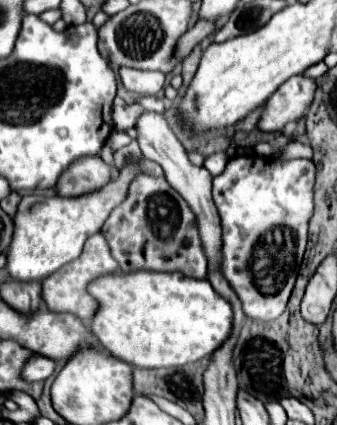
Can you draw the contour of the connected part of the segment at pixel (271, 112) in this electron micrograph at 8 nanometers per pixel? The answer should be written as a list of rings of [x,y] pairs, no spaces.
[[[304,74],[292,76],[286,80],[276,94],[268,98],[264,116],[258,122],[258,128],[264,132],[280,132],[286,124],[298,122],[308,114],[316,92],[316,82]]]

